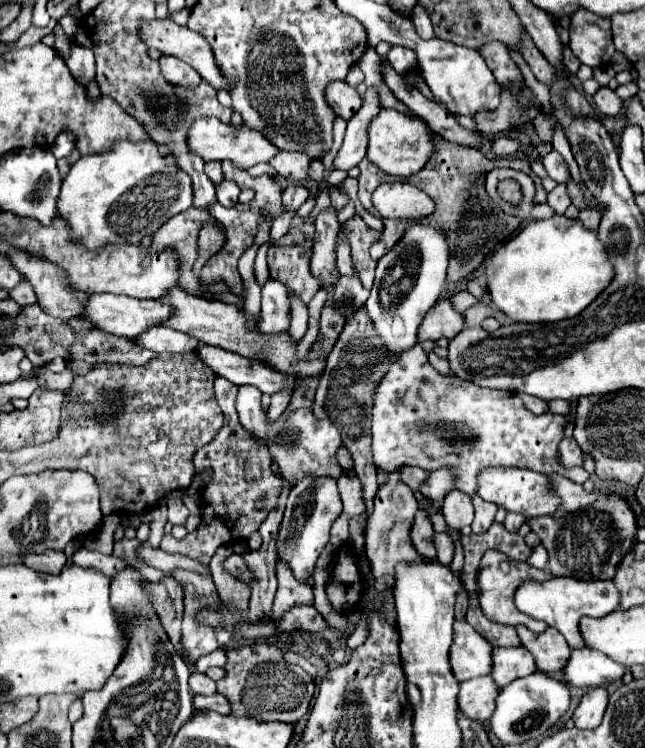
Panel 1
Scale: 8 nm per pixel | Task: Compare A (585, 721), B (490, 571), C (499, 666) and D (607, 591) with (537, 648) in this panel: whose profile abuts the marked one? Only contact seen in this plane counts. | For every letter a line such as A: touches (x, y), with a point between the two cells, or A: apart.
A: apart
B: touches (530, 629)
C: touches (532, 655)
D: touches (561, 634)

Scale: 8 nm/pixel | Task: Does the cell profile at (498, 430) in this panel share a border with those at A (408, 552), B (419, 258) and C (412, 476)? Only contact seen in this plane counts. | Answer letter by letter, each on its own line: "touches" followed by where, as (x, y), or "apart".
A: touches (393, 470)
B: touches (408, 348)
C: touches (418, 467)

